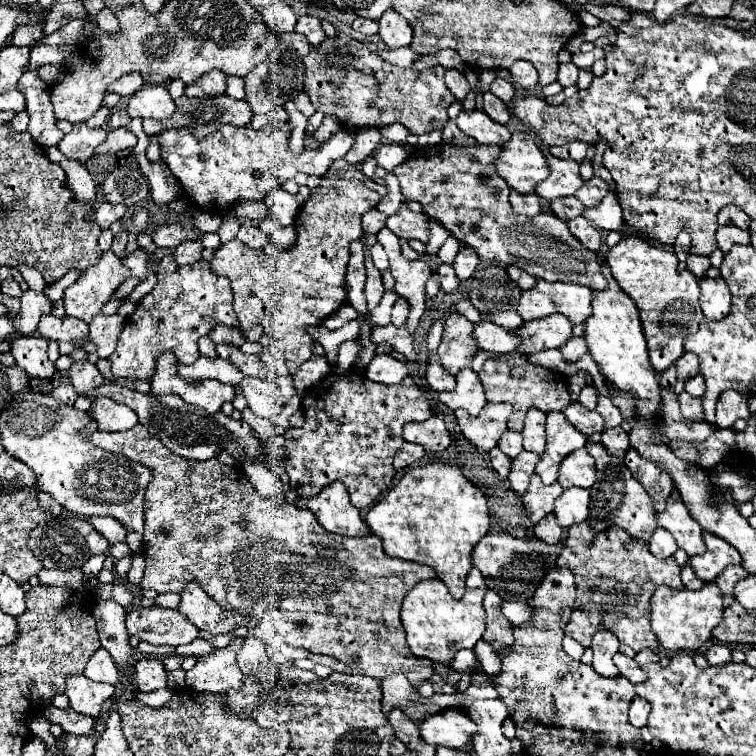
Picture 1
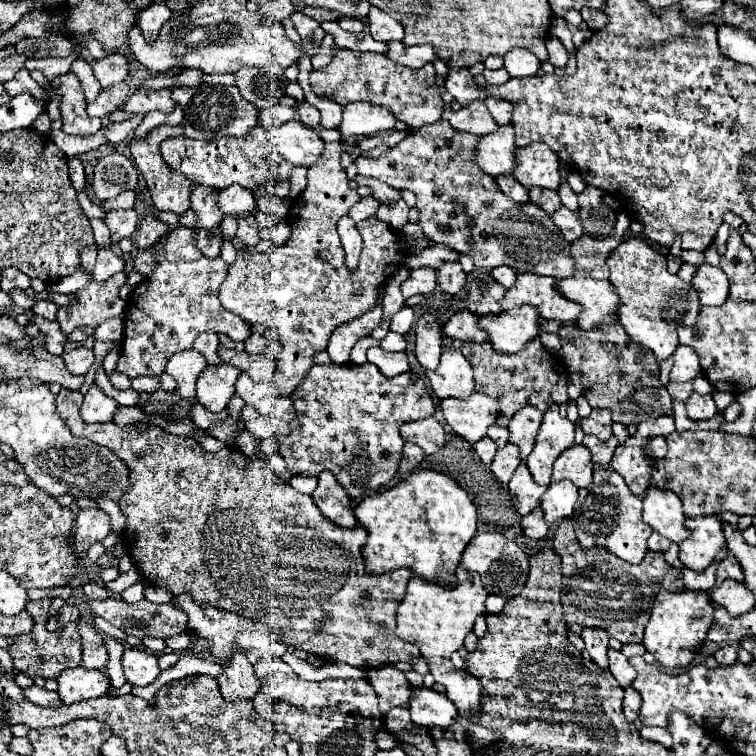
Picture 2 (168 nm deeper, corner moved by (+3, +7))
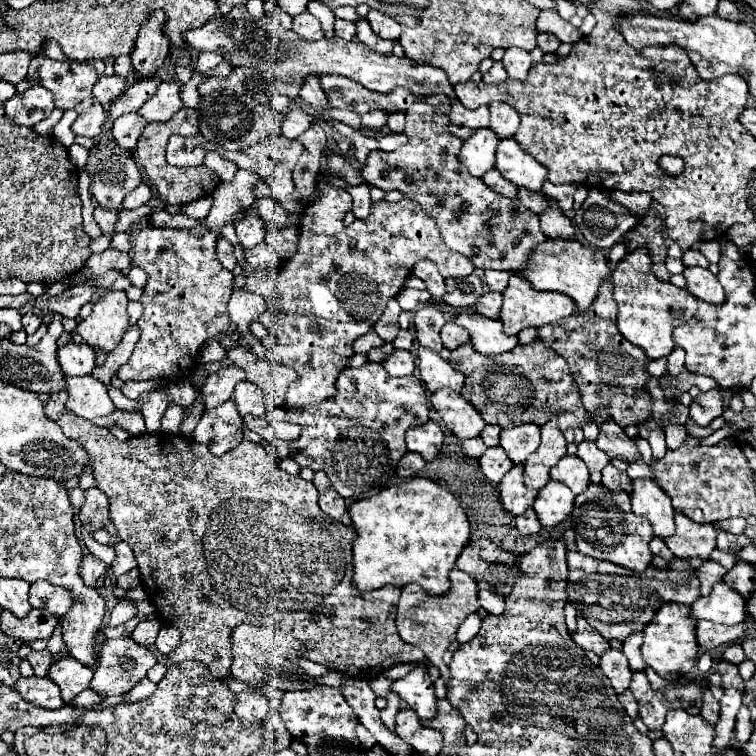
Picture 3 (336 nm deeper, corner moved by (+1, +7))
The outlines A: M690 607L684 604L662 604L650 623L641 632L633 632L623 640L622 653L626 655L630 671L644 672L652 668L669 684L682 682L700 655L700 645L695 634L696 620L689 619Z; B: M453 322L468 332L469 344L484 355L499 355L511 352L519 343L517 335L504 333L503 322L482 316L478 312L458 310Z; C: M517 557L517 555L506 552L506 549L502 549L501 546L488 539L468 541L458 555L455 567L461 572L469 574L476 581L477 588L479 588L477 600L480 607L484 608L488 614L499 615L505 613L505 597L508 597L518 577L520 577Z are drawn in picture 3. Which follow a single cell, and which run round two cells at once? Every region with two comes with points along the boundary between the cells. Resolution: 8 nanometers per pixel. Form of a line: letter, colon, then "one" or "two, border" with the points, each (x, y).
A: two, border (643, 631), (639, 650), (646, 666)
B: one
C: two, border (479, 589), (491, 590), (504, 597)

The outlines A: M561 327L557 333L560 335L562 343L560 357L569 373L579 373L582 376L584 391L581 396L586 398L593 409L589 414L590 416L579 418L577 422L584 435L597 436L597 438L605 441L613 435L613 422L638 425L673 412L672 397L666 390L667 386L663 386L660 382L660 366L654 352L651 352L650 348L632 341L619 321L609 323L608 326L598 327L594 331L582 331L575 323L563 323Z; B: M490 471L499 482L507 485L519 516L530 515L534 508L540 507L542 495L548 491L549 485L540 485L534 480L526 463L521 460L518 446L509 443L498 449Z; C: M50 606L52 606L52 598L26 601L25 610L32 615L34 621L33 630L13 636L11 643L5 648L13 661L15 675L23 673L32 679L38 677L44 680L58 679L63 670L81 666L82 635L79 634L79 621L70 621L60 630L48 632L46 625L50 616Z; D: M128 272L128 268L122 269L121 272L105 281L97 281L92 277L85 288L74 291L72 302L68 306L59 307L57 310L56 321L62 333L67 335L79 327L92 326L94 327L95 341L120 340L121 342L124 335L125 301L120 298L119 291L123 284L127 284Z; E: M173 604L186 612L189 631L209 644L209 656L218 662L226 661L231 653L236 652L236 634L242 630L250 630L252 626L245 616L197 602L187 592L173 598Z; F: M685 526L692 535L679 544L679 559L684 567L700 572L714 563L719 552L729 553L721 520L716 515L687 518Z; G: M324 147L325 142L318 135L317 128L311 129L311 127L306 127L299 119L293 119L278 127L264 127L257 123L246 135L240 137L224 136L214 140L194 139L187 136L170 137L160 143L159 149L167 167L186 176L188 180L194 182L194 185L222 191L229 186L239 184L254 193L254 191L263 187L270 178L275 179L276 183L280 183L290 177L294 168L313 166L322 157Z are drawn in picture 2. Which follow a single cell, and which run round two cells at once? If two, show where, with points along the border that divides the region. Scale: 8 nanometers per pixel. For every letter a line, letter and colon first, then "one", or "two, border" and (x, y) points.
A: two, border (592, 408), (605, 408), (610, 413), (613, 421)
B: two, border (524, 462), (515, 469), (507, 485)
C: one
D: two, border (122, 316), (114, 315), (94, 327)
E: one
F: one
G: one

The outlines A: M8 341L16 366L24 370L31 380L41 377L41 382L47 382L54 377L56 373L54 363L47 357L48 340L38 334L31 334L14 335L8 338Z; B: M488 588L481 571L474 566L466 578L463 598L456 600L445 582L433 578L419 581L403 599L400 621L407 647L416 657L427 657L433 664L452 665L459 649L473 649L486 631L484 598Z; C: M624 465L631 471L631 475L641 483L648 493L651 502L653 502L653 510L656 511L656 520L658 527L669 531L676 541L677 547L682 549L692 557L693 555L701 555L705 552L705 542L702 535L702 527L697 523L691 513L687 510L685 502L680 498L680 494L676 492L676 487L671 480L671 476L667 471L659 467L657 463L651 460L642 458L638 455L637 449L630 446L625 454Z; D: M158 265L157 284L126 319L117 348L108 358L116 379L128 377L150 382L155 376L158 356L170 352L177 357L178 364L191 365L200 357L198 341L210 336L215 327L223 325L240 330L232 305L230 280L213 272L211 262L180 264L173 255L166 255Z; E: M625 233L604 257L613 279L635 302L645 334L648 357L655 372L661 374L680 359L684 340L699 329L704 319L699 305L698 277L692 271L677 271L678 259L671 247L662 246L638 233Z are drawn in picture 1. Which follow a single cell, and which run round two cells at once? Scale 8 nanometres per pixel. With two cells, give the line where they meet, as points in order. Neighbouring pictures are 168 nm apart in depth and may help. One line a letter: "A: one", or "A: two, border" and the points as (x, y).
A: one
B: one
C: two, border (674, 490), (666, 499), (664, 508), (656, 513)
D: one
E: one

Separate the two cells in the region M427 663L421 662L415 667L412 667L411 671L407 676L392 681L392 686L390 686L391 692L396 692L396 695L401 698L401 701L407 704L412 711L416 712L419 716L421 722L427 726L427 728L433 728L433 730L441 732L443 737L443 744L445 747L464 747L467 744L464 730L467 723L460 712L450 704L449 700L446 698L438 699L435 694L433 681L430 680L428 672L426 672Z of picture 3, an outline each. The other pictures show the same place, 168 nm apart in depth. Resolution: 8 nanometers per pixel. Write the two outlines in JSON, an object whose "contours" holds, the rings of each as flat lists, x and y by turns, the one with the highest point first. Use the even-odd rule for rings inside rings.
{"contours":[[[421,662,412,667,407,676,392,681,390,686,390,691,396,692,401,701,416,712,421,720,430,719,437,713,437,696,426,669,427,663]],[[446,698,436,701,437,713,427,720,421,720,427,728,441,732,445,747,464,747,467,744,464,730,467,723,460,712]]]}

